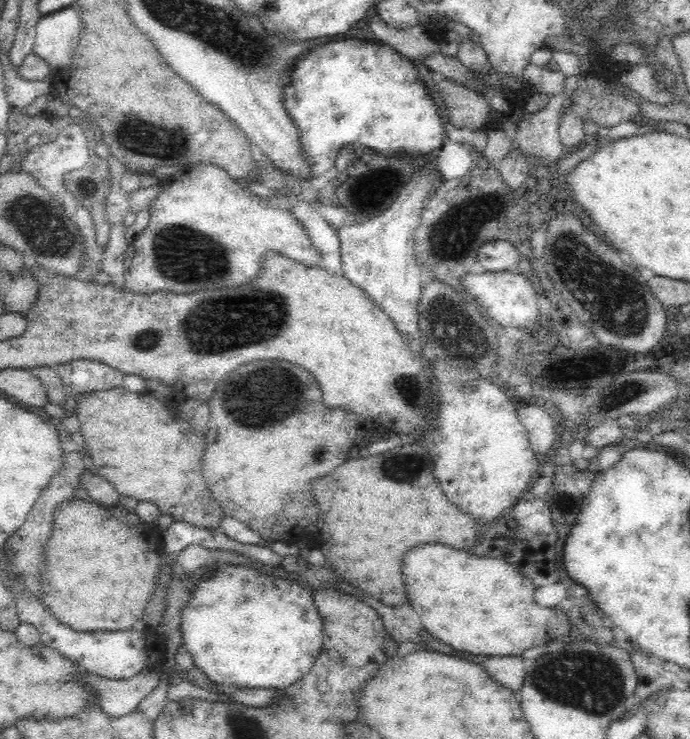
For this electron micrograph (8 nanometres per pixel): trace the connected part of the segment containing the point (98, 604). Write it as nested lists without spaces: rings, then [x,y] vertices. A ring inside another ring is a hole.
[[[87,497],[74,498],[74,500],[68,500],[64,502],[62,506],[56,508],[54,512],[54,528],[52,528],[52,536],[46,544],[46,568],[42,570],[42,585],[40,586],[41,596],[40,600],[43,606],[46,606],[50,610],[50,613],[54,618],[58,618],[60,622],[70,626],[73,630],[82,633],[90,633],[95,631],[103,632],[125,632],[136,629],[142,626],[142,620],[144,618],[144,612],[146,607],[151,601],[156,588],[158,588],[158,576],[160,576],[160,566],[163,564],[163,557],[160,554],[160,532],[156,528],[156,522],[144,522],[137,514],[132,514],[126,509],[123,509],[119,504],[104,506],[96,504],[89,500]]]

